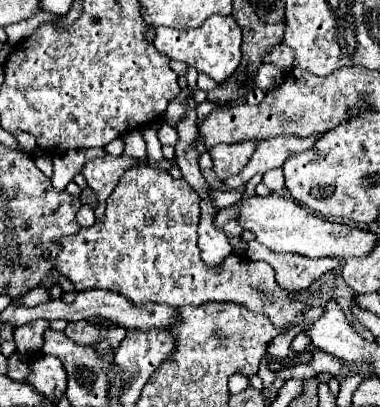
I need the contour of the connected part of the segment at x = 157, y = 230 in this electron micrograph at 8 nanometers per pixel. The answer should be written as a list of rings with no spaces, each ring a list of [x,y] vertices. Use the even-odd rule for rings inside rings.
[[[153,165],[131,167],[109,195],[103,219],[97,219],[93,227],[81,227],[71,237],[61,237],[61,251],[53,269],[63,273],[75,285],[75,291],[111,289],[135,305],[153,301],[197,307],[207,301],[231,301],[267,313],[277,327],[299,325],[309,307],[293,299],[293,293],[277,287],[269,263],[229,255],[223,271],[205,267],[197,247],[199,203],[199,195],[185,179],[173,179]]]

